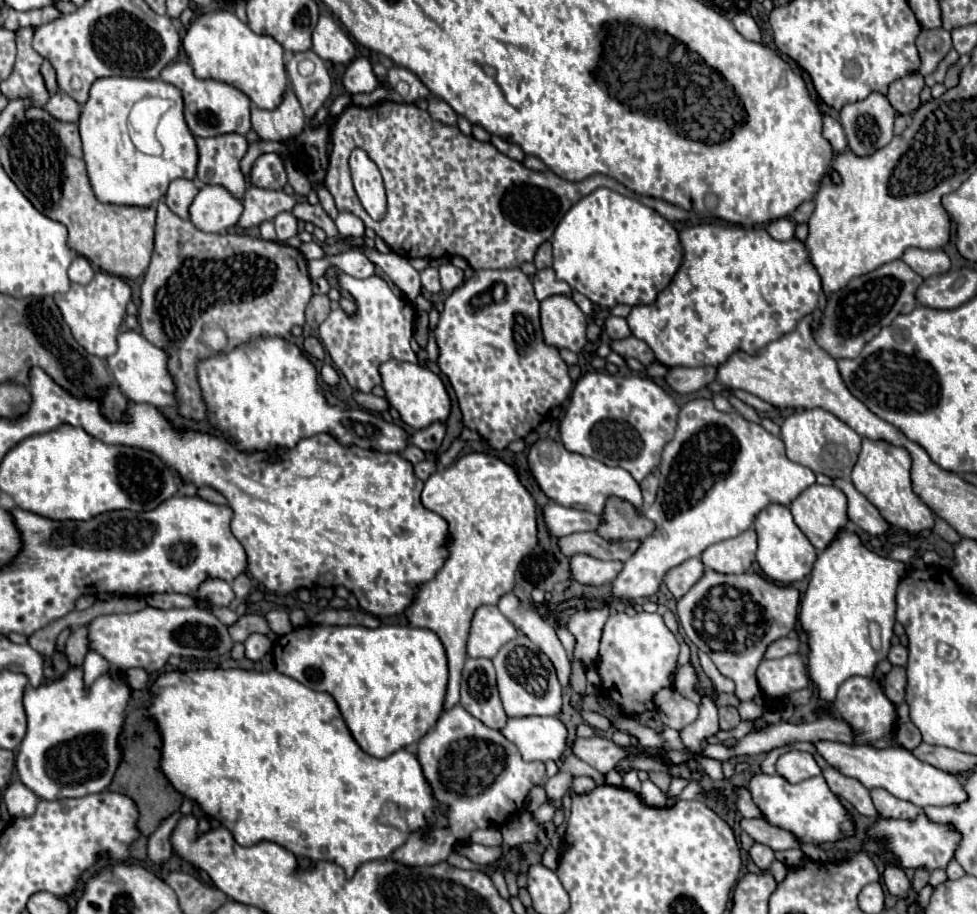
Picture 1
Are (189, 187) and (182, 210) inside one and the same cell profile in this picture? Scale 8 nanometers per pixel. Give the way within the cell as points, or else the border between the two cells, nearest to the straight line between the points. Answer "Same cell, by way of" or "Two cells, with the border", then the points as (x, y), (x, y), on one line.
Same cell, by way of (182, 199)

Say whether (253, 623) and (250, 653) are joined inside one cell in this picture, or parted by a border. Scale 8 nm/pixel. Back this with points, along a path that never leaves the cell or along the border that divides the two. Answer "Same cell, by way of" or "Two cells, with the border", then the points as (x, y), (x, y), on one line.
Two cells, with the border (243, 643), (247, 640), (247, 637), (250, 637), (253, 633), (260, 633), (261, 635), (267, 637), (268, 640), (271, 640), (273, 643)

